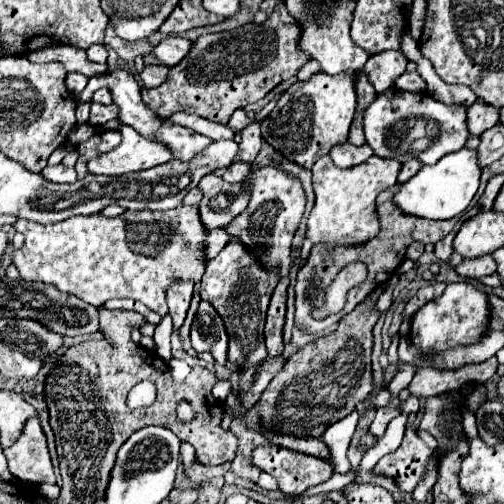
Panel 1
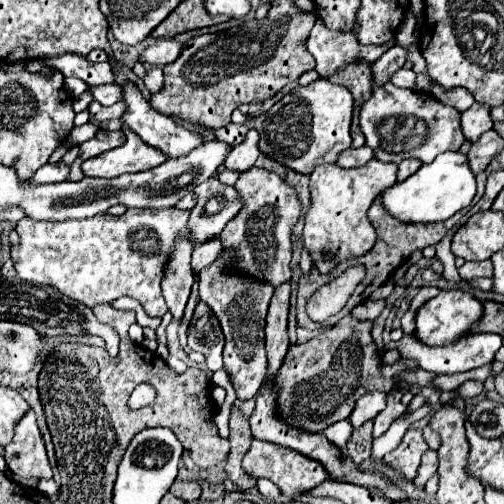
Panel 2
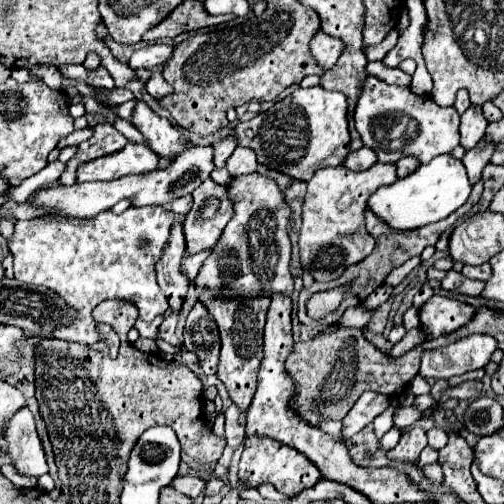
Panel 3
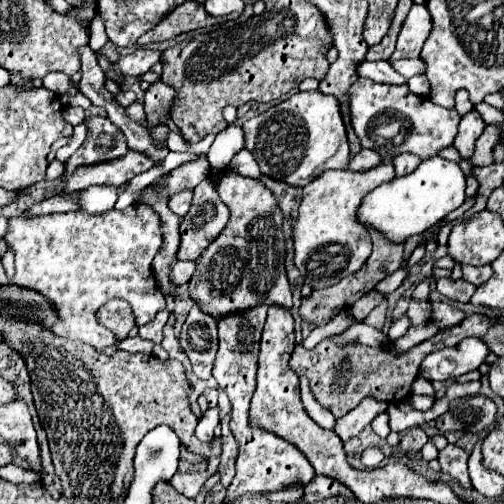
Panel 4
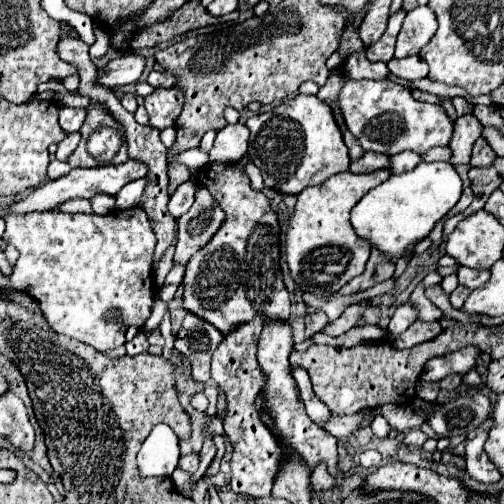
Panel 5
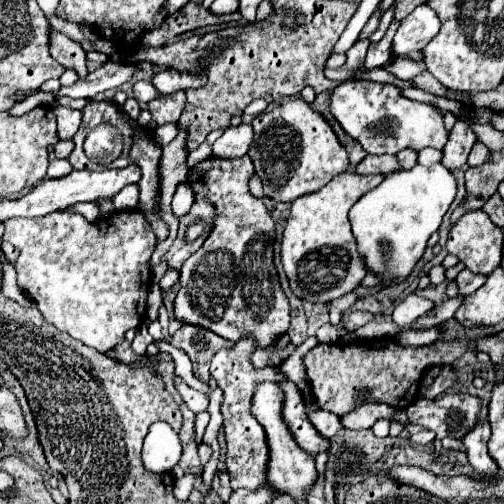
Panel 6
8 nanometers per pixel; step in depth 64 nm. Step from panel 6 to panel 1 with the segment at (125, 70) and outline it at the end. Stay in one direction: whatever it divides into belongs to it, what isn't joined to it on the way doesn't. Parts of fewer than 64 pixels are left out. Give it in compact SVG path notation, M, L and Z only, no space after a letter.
M168 36L164 38L158 46L154 46L154 50L150 52L160 64L164 66L176 66L186 54L188 54L188 48L190 48L190 40L186 38L180 38L180 36Z

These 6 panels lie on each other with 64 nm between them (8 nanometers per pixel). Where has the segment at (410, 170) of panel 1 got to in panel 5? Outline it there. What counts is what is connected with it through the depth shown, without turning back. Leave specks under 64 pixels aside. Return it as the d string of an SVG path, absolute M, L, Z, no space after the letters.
M404 150L396 156L392 156L392 174L400 174L400 172L408 172L412 168L416 168L416 164L420 162L420 156L416 152Z

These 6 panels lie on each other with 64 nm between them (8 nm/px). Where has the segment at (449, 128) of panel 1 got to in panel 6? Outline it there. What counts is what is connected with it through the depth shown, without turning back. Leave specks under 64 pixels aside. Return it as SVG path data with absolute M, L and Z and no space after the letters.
M364 80L342 82L330 94L330 114L350 138L360 142L368 154L398 154L404 148L422 150L426 146L440 150L448 140L442 114L430 104L404 98L394 84Z

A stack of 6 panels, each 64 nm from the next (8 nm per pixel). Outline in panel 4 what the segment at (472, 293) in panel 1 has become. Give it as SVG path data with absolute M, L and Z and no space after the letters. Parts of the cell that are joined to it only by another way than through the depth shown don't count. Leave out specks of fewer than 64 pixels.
M434 302L434 312L432 312L432 322L438 324L440 328L450 328L450 326L456 326L460 324L460 320L464 318L464 312L448 306L448 304L442 304L442 302Z

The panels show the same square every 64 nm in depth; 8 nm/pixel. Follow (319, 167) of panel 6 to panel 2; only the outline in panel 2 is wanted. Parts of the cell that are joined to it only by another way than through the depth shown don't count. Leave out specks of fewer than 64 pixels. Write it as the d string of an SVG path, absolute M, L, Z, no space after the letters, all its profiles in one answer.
M320 78L308 86L298 86L290 94L286 94L280 102L276 102L268 110L268 118L264 114L252 118L246 124L228 124L220 130L210 130L218 140L238 146L244 142L248 128L258 130L260 154L280 162L282 166L298 172L312 174L316 164L336 162L338 154L350 148L350 120L352 120L352 94L346 88L336 84L328 84L328 80Z

